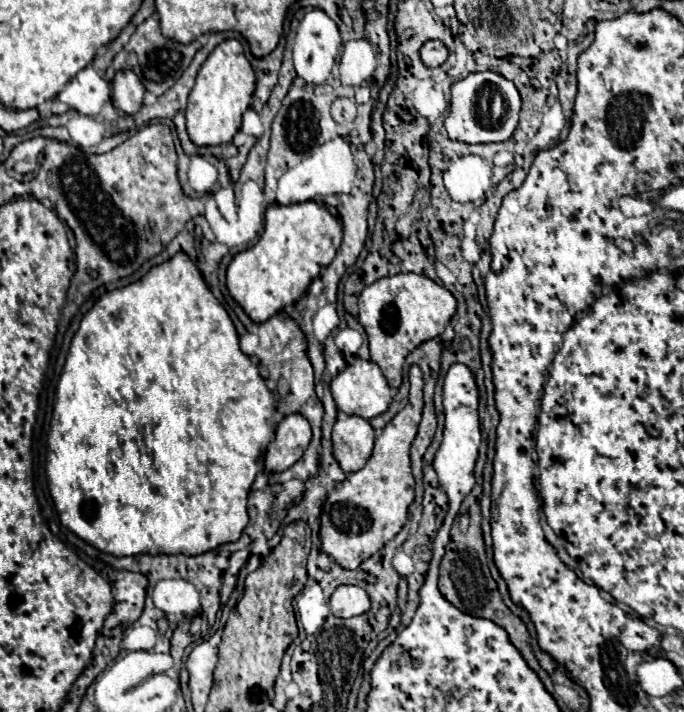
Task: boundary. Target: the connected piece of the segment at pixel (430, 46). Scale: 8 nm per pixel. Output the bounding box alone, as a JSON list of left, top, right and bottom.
[420,40,448,68]

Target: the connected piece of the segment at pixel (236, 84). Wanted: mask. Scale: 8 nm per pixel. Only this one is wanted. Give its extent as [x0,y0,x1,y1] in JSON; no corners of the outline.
[186,38,256,146]

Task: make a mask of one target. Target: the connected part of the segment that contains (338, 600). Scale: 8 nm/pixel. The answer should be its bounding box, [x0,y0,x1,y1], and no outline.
[328,586,370,618]

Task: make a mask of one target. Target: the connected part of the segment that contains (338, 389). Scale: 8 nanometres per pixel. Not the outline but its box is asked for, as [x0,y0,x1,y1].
[330,358,392,420]

